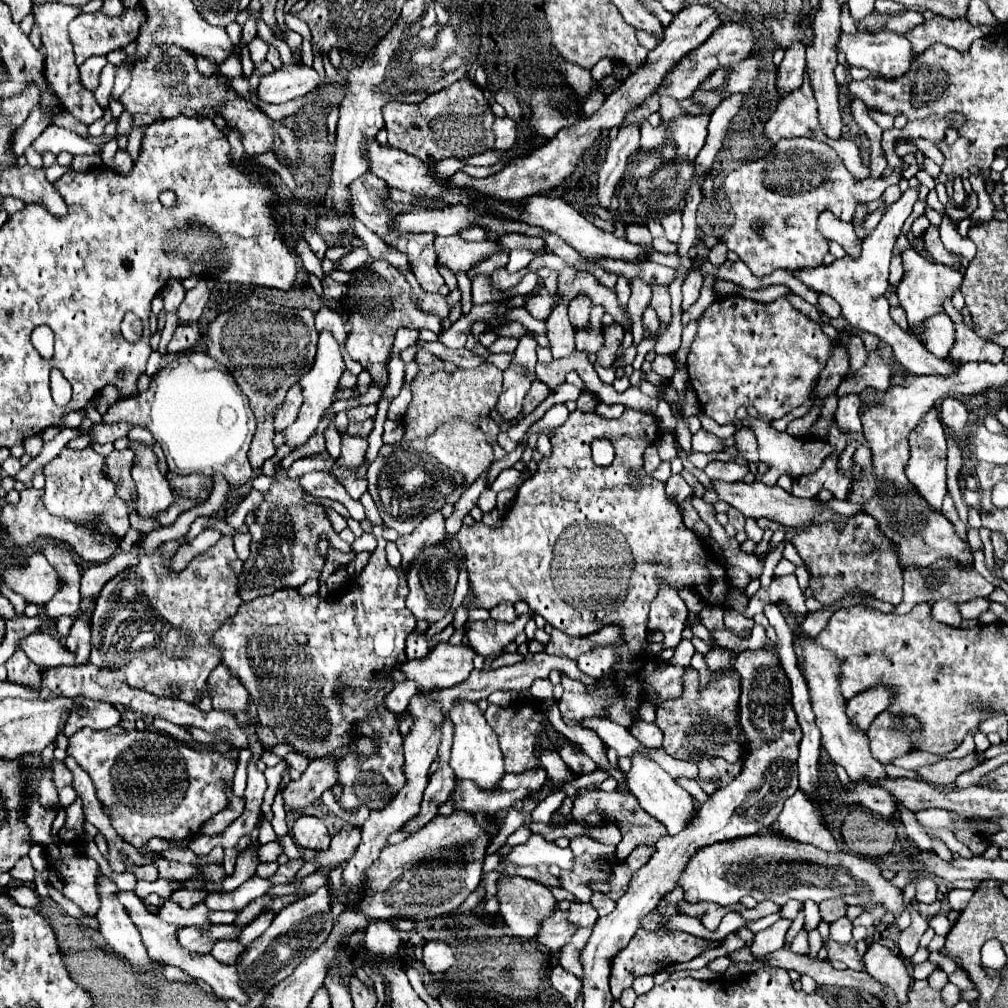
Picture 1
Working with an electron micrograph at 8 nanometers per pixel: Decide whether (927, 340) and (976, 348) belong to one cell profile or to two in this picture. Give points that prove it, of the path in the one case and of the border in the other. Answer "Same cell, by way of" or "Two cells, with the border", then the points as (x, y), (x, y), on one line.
Two cells, with the border (943, 312), (947, 313), (947, 315), (949, 315), (949, 317), (953, 320), (955, 330), (954, 343), (953, 347), (951, 347), (948, 358)

